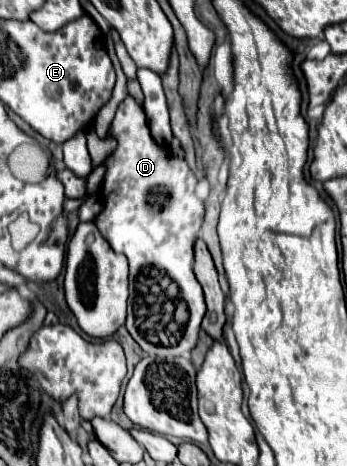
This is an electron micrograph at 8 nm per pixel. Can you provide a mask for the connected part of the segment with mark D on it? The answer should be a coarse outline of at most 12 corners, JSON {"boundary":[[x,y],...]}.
{"boundary":[[128,96],[110,126],[100,234],[130,262],[126,328],[188,356],[204,202]]}

